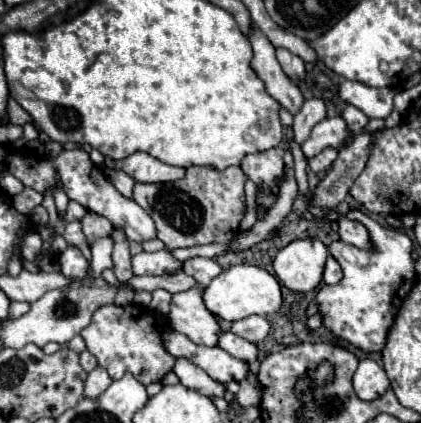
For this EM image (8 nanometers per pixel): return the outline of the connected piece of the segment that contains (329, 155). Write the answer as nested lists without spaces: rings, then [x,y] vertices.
[[[327,148],[327,150],[323,150],[321,154],[317,154],[315,158],[311,158],[311,160],[309,160],[311,170],[313,170],[313,172],[327,170],[327,168],[333,164],[333,160],[337,158],[337,152],[339,152],[339,150],[335,150],[335,148]]]

